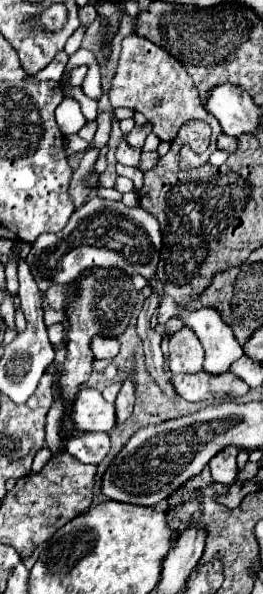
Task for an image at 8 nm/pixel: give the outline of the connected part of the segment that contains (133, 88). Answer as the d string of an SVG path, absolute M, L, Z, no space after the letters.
M129 34L123 38L123 50L121 50L117 74L109 90L109 102L113 108L127 106L133 111L143 112L143 116L153 126L153 134L163 142L173 142L177 140L179 128L187 120L197 118L207 122L209 126L217 122L217 118L213 118L201 106L199 100L198 90L195 90L189 74L171 54L167 54L165 50L161 50L159 46L137 34Z

